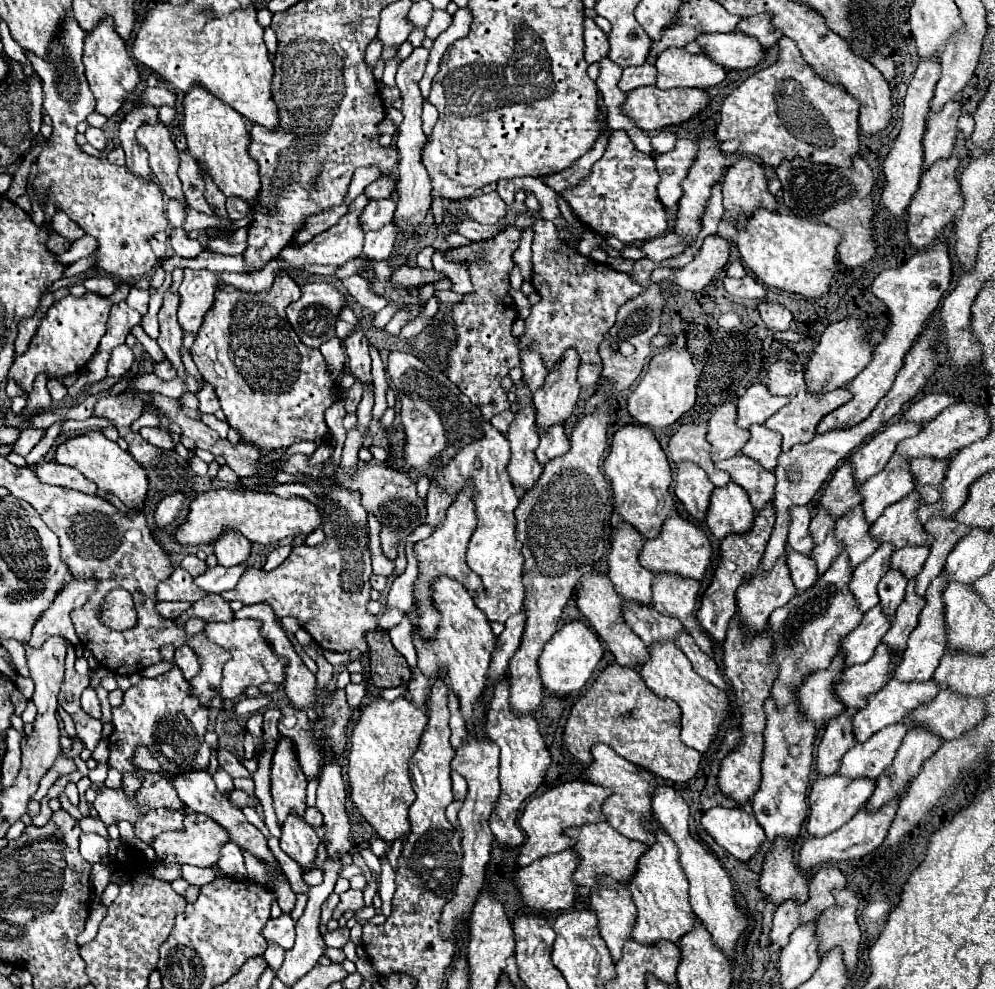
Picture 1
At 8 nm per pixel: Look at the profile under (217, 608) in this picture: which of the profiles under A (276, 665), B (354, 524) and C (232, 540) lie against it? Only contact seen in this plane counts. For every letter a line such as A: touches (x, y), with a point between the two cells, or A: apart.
A: touches (220, 621)
B: touches (224, 599)
C: apart

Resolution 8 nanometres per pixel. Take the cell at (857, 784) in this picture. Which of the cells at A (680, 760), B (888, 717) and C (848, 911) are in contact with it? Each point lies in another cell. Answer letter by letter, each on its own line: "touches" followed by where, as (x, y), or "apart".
A: apart
B: apart
C: apart

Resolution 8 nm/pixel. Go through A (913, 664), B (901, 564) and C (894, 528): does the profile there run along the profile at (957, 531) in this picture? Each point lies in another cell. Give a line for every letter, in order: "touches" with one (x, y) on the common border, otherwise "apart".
A: touches (929, 584)
B: touches (923, 562)
C: touches (927, 535)

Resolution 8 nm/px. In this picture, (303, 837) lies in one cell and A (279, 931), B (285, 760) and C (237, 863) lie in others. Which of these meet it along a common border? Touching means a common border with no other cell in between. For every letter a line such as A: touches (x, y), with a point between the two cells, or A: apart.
A: apart
B: touches (294, 814)
C: apart

